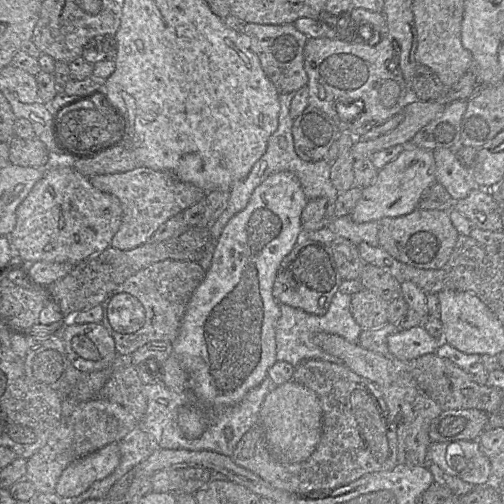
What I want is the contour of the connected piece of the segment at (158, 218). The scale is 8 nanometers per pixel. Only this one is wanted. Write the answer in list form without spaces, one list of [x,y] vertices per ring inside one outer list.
[[[136,167],[126,172],[96,175],[89,179],[96,189],[116,196],[121,203],[122,223],[111,241],[112,247],[121,250],[133,249],[150,241],[163,223],[203,200],[206,196],[205,191],[180,181],[171,172],[148,167]]]

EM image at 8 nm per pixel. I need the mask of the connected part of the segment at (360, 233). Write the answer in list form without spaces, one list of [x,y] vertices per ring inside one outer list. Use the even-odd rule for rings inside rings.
[[[347,215],[335,217],[329,227],[336,236],[346,238],[355,245],[365,242],[371,246],[379,246],[377,222],[357,223]]]

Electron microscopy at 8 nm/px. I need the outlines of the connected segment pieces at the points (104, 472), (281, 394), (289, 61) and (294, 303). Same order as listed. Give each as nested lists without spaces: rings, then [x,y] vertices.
[[[117,442],[110,443],[70,464],[62,472],[55,493],[61,498],[78,496],[94,482],[109,476],[119,462],[119,445]]]
[[[290,380],[277,386],[265,397],[259,413],[259,423],[264,429],[267,447],[276,460],[287,464],[305,461],[320,440],[320,401],[314,391]]]
[[[246,23],[240,32],[247,40],[248,47],[258,56],[266,76],[279,94],[295,93],[307,86],[308,76],[304,69],[304,47],[308,37],[293,24],[265,25]]]
[[[300,237],[289,254],[281,261],[273,284],[273,296],[278,303],[321,316],[328,311],[332,297],[342,281],[330,245]]]

